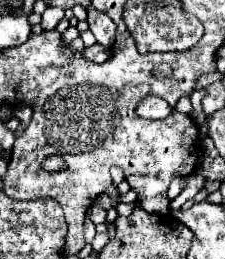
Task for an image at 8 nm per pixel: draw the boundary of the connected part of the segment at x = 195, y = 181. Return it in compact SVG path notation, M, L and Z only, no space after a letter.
M192 173L190 177L186 177L184 189L182 189L182 193L170 203L170 209L176 209L176 211L178 211L188 199L194 199L194 195L204 189L204 183L206 183L206 177L202 177L202 175L198 175L198 173Z

